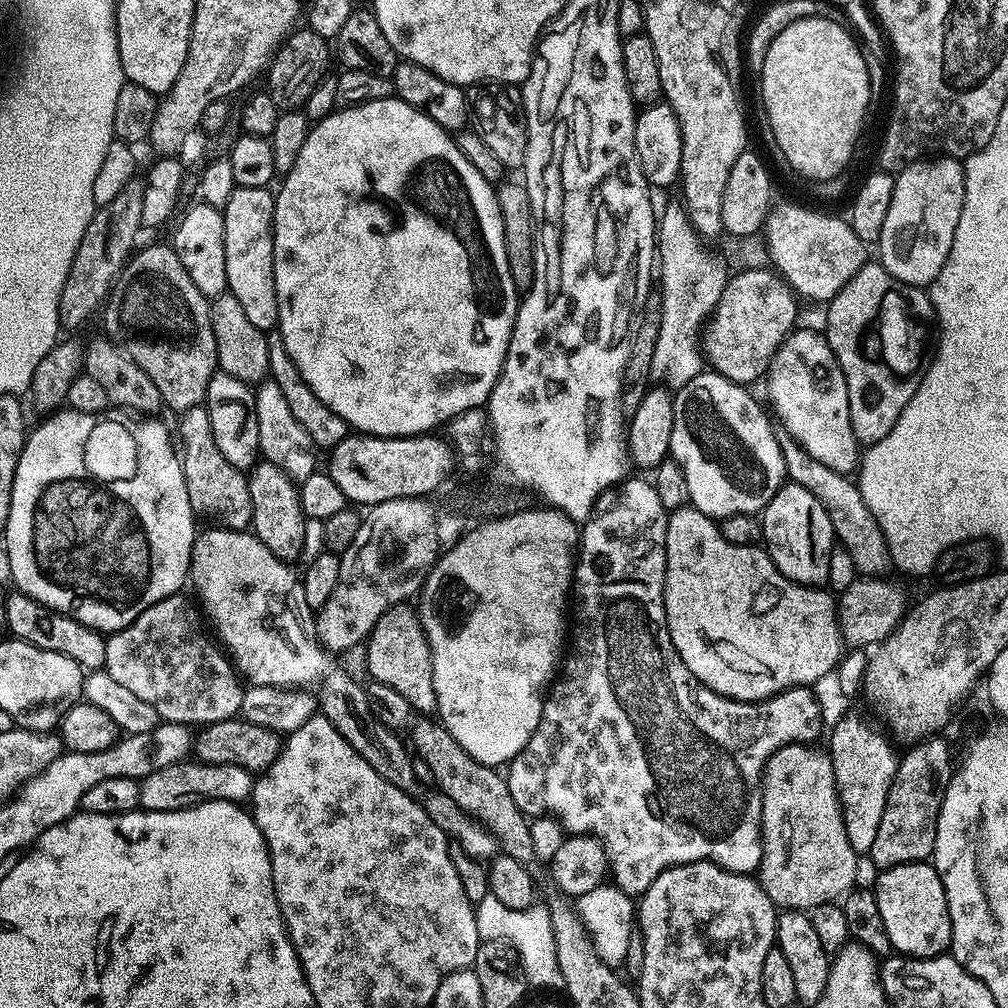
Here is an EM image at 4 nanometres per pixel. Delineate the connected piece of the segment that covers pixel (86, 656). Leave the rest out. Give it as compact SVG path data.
M13 591L13 596L4 604L4 620L13 637L25 640L42 650L54 650L58 654L66 654L66 658L74 658L81 669L100 670L106 662L106 646L108 641L105 633L97 632L95 628L78 622L73 616L66 616L63 612L53 612L42 602L25 596L23 592Z

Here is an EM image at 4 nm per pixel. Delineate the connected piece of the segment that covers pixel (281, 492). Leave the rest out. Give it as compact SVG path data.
M261 459L247 473L252 507L251 531L262 541L279 560L293 562L304 548L304 524L306 517L300 505L300 489L297 481L289 476L274 462Z

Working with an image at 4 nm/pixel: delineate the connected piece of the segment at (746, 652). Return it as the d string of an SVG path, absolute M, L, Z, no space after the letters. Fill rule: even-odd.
M694 507L673 508L668 512L666 522L666 562L664 563L664 609L666 610L666 622L668 633L682 658L686 662L686 670L698 678L712 692L719 696L725 696L731 700L746 700L759 702L769 700L788 688L802 688L805 686L816 686L816 683L824 675L831 673L842 659L842 637L840 635L840 617L838 615L838 600L831 591L820 586L809 586L796 584L787 580L774 566L774 562L768 557L763 547L757 546L734 546L734 542L726 542L720 533L720 525L712 517L702 514Z

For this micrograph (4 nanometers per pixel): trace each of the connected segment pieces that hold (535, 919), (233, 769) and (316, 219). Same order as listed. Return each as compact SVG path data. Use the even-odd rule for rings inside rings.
M489 894L482 902L475 905L478 934L481 941L501 940L508 945L518 957L522 975L529 985L537 984L540 988L557 987L560 970L556 965L556 939L552 929L552 917L544 906L533 906L526 910L510 910L502 906L498 898Z
M181 762L154 770L140 781L140 808L145 812L182 810L211 800L244 802L252 795L253 773L233 764ZM192 763L192 764L190 764Z
M389 98L378 102L366 102L365 104L355 104L352 108L340 108L329 116L324 116L320 121L313 123L308 132L306 142L302 145L302 150L298 153L298 158L294 161L293 168L282 176L279 181L280 192L275 193L276 205L274 206L274 290L278 290L278 318L280 323L278 330L282 334L282 342L286 342L286 354L294 358L294 366L306 378L306 386L348 423L349 429L360 434L369 436L419 436L431 433L436 427L447 425L449 420L453 420L458 414L462 414L471 408L478 408L488 403L488 395L492 393L492 387L496 385L496 380L500 376L500 371L506 358L506 350L510 346L512 337L512 327L516 321L516 310L518 307L518 289L514 278L510 274L510 262L506 258L506 242L504 241L504 231L502 230L502 214L498 210L498 198L496 188L462 154L462 150L456 145L455 139L438 122L434 122L429 116L418 111L414 106L410 106L405 100L399 98Z

